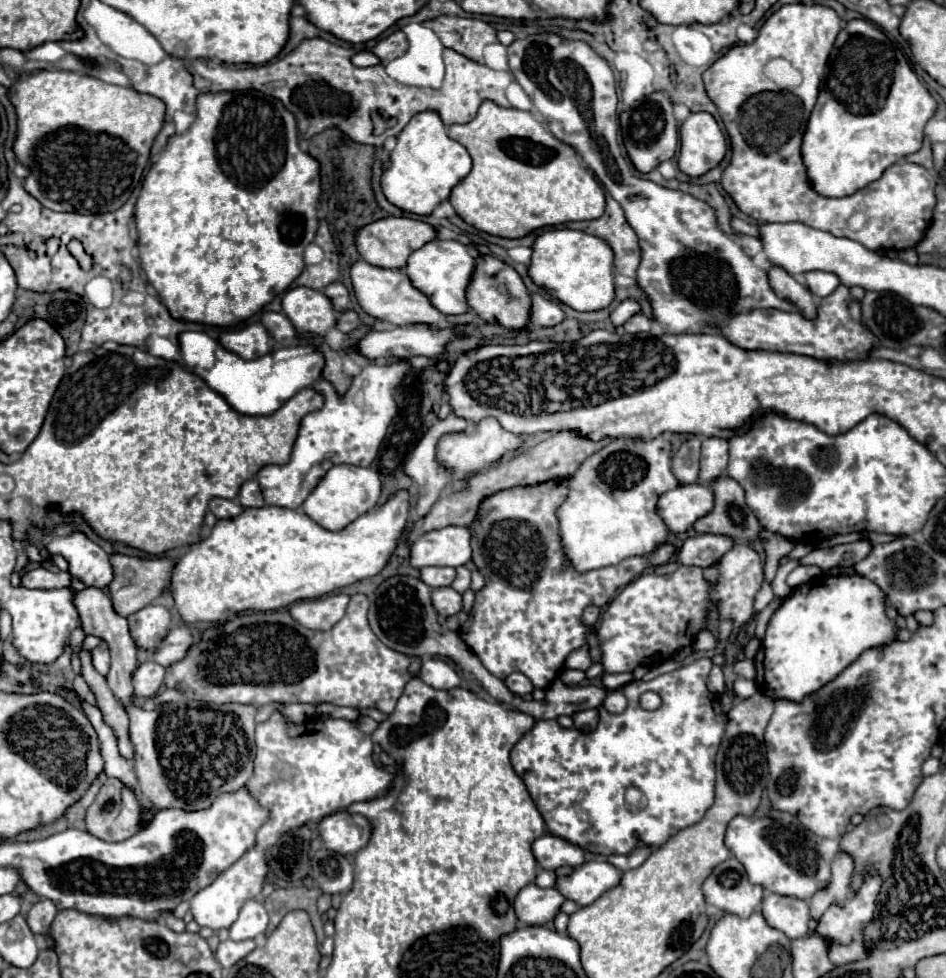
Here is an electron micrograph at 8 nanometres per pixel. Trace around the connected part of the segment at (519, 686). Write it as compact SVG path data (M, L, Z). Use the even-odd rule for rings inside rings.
M512 673L504 679L506 687L518 695L526 695L526 693L532 693L534 685L530 683L530 679L524 675L524 673Z

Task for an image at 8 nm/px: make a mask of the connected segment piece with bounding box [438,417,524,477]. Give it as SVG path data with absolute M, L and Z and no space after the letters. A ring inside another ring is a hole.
M488 417L488 419L482 419L478 425L472 425L470 431L466 431L466 433L444 435L438 443L438 459L446 467L450 467L458 477L466 477L470 473L478 473L478 471L484 471L484 469L492 467L502 457L514 455L518 451L518 447L522 445L522 441L524 439L520 435L504 433L500 423L492 417Z

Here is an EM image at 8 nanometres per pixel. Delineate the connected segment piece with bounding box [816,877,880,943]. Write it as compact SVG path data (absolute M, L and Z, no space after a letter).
M866 877L862 889L854 897L850 897L850 901L844 907L832 905L822 915L822 919L818 921L816 933L824 941L850 943L854 939L854 935L858 935L862 931L862 925L872 921L878 891L880 891L880 879Z

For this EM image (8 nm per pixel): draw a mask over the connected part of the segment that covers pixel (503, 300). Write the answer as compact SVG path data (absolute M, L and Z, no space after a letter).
M490 255L478 257L474 279L470 281L466 297L474 313L480 315L486 323L500 323L504 329L510 329L510 331L524 331L530 323L532 299L524 281L510 265L498 261L496 257L490 257Z

